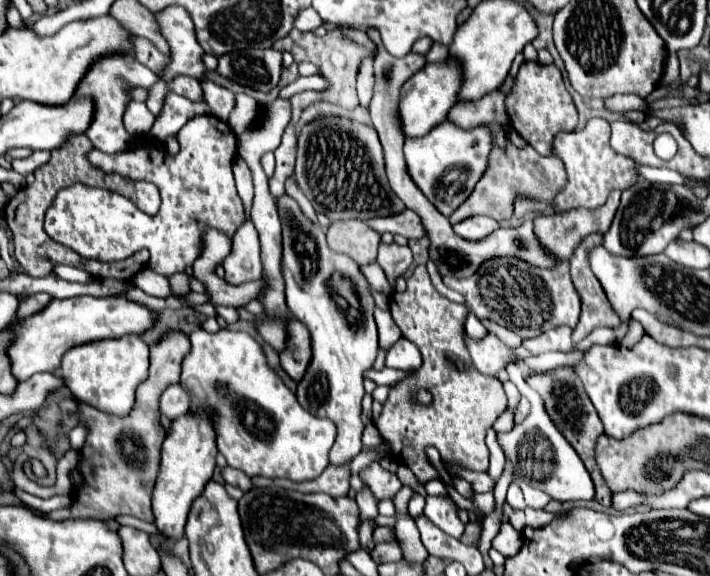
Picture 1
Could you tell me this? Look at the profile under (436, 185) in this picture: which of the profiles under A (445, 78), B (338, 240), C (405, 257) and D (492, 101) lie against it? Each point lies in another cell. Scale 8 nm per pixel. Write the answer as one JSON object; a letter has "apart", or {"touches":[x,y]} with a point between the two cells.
{"A":{"touches":[426,133]},"B":"apart","C":"apart","D":{"touches":[467,129]}}

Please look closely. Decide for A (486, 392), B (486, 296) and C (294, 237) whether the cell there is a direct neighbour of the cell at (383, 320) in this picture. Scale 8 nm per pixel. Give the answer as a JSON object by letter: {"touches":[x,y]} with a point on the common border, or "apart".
{"A":{"touches":[395,322]},"B":"apart","C":{"touches":[376,326]}}

